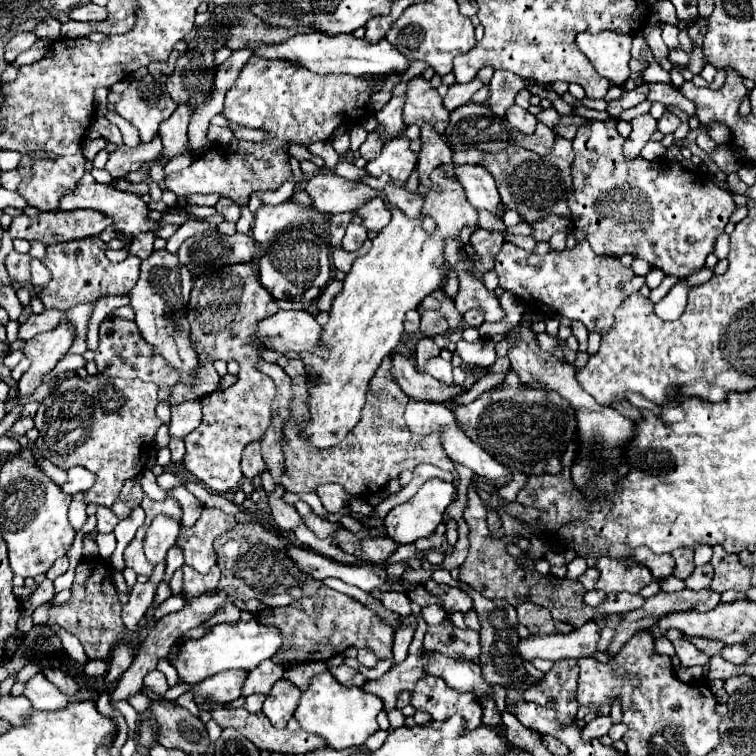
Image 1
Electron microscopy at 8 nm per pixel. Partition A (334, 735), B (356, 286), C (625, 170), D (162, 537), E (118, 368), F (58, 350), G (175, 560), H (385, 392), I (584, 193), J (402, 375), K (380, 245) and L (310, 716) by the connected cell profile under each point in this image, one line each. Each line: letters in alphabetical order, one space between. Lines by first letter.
A L
B K
C I
D
E
F
G
H
J

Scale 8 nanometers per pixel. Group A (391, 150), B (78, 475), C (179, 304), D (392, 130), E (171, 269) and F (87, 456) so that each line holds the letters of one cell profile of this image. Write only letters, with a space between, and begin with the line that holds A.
A
B
C E
D
F

